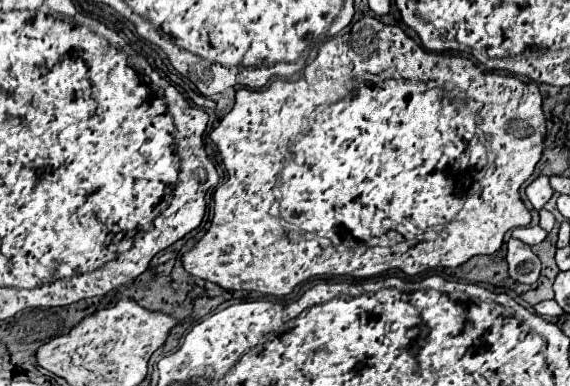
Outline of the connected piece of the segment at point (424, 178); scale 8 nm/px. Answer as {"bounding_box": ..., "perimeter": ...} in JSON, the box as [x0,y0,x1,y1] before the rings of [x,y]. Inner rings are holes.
{"bounding_box":[181,16,547,298],"perimeter":[[[365,16],[365,18],[361,18],[361,20],[359,20],[359,22],[355,22],[355,24],[353,24],[353,26],[351,26],[351,28],[349,28],[349,30],[347,30],[347,32],[343,32],[343,34],[337,34],[337,36],[333,36],[333,38],[329,38],[329,40],[325,40],[325,42],[323,42],[323,44],[321,44],[321,48],[319,48],[319,54],[317,54],[317,58],[315,58],[315,60],[313,60],[313,62],[311,62],[311,64],[309,64],[309,66],[305,66],[305,70],[303,70],[303,76],[301,76],[301,78],[297,78],[297,80],[281,80],[281,78],[279,78],[279,80],[273,80],[273,82],[271,82],[271,84],[269,84],[269,86],[267,86],[267,88],[263,88],[263,90],[249,90],[249,88],[241,88],[241,90],[237,90],[237,98],[235,98],[235,106],[233,106],[233,110],[231,110],[231,112],[229,112],[229,114],[227,114],[227,116],[225,116],[225,118],[223,118],[223,120],[221,120],[221,124],[219,124],[219,126],[217,126],[217,128],[215,128],[215,130],[213,130],[213,132],[211,132],[211,140],[213,140],[213,142],[215,142],[215,144],[217,144],[217,146],[219,146],[219,152],[221,152],[221,158],[223,158],[223,164],[225,164],[225,168],[227,168],[227,172],[229,172],[229,180],[227,180],[227,182],[225,182],[225,184],[219,184],[219,186],[217,186],[217,190],[215,190],[215,216],[213,216],[213,224],[211,224],[211,228],[209,228],[209,232],[207,232],[207,234],[205,234],[205,236],[203,236],[203,238],[201,238],[201,240],[199,240],[199,242],[197,242],[197,244],[195,244],[195,246],[193,246],[193,248],[191,248],[191,250],[187,250],[187,252],[185,252],[185,254],[183,254],[183,256],[181,256],[181,260],[183,260],[183,268],[185,268],[185,270],[187,270],[187,272],[189,272],[189,274],[193,274],[193,276],[197,276],[197,278],[201,278],[201,280],[207,280],[207,282],[213,282],[213,284],[217,284],[217,286],[221,286],[221,288],[225,288],[225,290],[247,290],[247,292],[261,292],[261,294],[267,294],[267,296],[279,296],[279,298],[281,298],[281,296],[287,296],[287,294],[291,294],[291,292],[293,292],[293,288],[295,288],[295,286],[297,286],[297,284],[301,284],[301,282],[305,282],[305,280],[309,280],[309,278],[313,278],[313,276],[353,276],[353,278],[371,278],[371,276],[377,276],[377,274],[381,274],[381,272],[387,272],[387,270],[395,270],[395,268],[401,268],[401,270],[403,270],[403,272],[405,272],[405,274],[407,274],[407,276],[415,276],[415,274],[421,274],[421,272],[427,272],[427,270],[433,270],[433,268],[455,268],[455,266],[461,266],[461,264],[465,264],[465,262],[467,262],[467,260],[469,260],[469,258],[473,258],[473,256],[479,256],[479,254],[493,254],[493,252],[497,252],[497,250],[499,250],[499,248],[501,248],[501,242],[503,242],[503,236],[505,236],[505,232],[507,232],[507,230],[511,230],[511,228],[513,228],[513,226],[527,226],[527,224],[529,224],[529,222],[531,222],[531,212],[529,212],[529,210],[527,210],[527,206],[525,206],[525,204],[523,204],[523,200],[521,200],[521,194],[519,194],[519,188],[521,188],[521,186],[523,186],[523,182],[525,182],[525,180],[527,180],[527,178],[529,178],[529,176],[531,176],[531,174],[533,174],[533,172],[535,172],[535,166],[537,166],[537,162],[539,162],[539,160],[541,160],[541,154],[543,154],[543,140],[545,140],[545,132],[547,132],[547,126],[545,126],[545,122],[547,122],[547,118],[545,118],[545,112],[543,112],[543,96],[541,96],[541,92],[539,92],[539,86],[537,86],[537,84],[535,84],[535,82],[523,82],[523,80],[519,80],[519,78],[515,78],[515,76],[511,76],[511,74],[493,74],[493,72],[487,72],[487,70],[481,70],[481,68],[479,68],[479,66],[477,66],[477,64],[475,64],[475,62],[473,62],[473,60],[471,60],[471,58],[467,58],[467,56],[459,56],[459,54],[445,54],[445,52],[427,52],[427,50],[423,50],[423,48],[421,48],[421,46],[419,46],[419,44],[417,44],[417,42],[415,42],[415,40],[413,40],[413,38],[409,38],[409,36],[407,36],[407,34],[405,34],[405,32],[403,32],[403,30],[401,30],[401,28],[399,28],[399,26],[395,26],[395,24],[383,24],[383,22],[379,22],[379,20],[377,20],[377,18],[373,18],[373,16]],[[387,68],[395,68],[395,70],[397,70],[397,74],[391,74],[391,72],[383,72],[383,70],[387,70]],[[439,86],[455,86],[455,88],[459,88],[459,90],[465,90],[465,92],[463,92],[463,94],[467,94],[467,97],[465,97],[465,96],[461,96],[461,94],[462,94],[462,93],[461,93],[461,92],[460,92],[460,91],[459,91],[459,94],[460,94],[460,97],[459,97],[459,101],[463,101],[463,100],[465,100],[465,99],[466,99],[466,101],[465,101],[465,102],[464,102],[464,104],[465,104],[465,105],[466,105],[466,106],[468,106],[468,107],[469,107],[469,104],[470,104],[470,103],[471,103],[471,104],[474,104],[474,103],[476,103],[476,102],[477,102],[477,103],[478,103],[478,102],[479,102],[479,103],[481,103],[481,104],[480,104],[480,105],[481,105],[481,107],[483,107],[483,110],[481,110],[481,112],[479,112],[479,114],[481,114],[481,116],[485,116],[485,120],[483,120],[483,124],[481,124],[481,130],[483,130],[483,135],[484,135],[484,137],[485,137],[485,138],[487,138],[487,140],[489,140],[489,144],[491,144],[491,150],[493,150],[493,152],[495,152],[495,172],[493,172],[493,174],[492,174],[492,175],[491,175],[491,177],[488,177],[488,178],[487,178],[487,182],[486,182],[486,181],[485,181],[485,182],[484,182],[484,187],[483,187],[483,192],[481,192],[481,196],[483,196],[483,200],[479,200],[479,202],[476,202],[476,200],[475,200],[475,205],[474,205],[474,201],[473,201],[473,200],[472,200],[472,201],[471,201],[471,199],[469,199],[469,200],[467,200],[467,202],[465,202],[465,205],[464,205],[464,206],[463,206],[463,208],[462,208],[462,209],[461,209],[461,200],[459,200],[459,198],[461,198],[461,194],[463,194],[463,192],[465,192],[465,190],[467,190],[467,188],[469,188],[469,186],[471,186],[471,182],[473,182],[473,174],[475,174],[475,170],[477,170],[477,162],[479,162],[479,160],[483,160],[483,158],[485,158],[485,156],[487,156],[487,150],[485,150],[485,146],[487,146],[487,141],[486,141],[486,140],[485,140],[485,138],[484,138],[484,137],[482,137],[482,136],[480,136],[480,137],[479,137],[479,118],[477,118],[477,112],[473,112],[473,110],[471,110],[471,108],[469,108],[469,116],[439,116],[439,108],[433,108],[433,104],[435,104],[435,101],[441,101],[441,99],[443,99],[443,98],[445,98],[445,90],[444,90],[444,89],[441,89],[441,87],[439,87]],[[275,202],[279,202],[279,206],[281,206],[281,214],[279,214],[279,217],[277,217],[277,216],[271,216],[271,214],[270,214],[270,213],[269,213],[269,214],[267,214],[267,212],[269,212],[269,210],[270,210],[270,208],[271,208],[271,206],[272,206],[272,205],[271,205],[271,204],[273,204],[273,203],[275,203]],[[430,228],[431,228],[431,229],[433,229],[433,230],[434,230],[434,231],[435,231],[435,232],[436,232],[436,233],[438,233],[438,232],[440,232],[440,231],[441,231],[441,230],[443,230],[443,232],[441,232],[441,234],[439,234],[439,236],[437,236],[437,240],[431,240],[431,242],[422,242],[422,241],[416,241],[416,238],[417,238],[417,236],[419,236],[419,234],[423,234],[423,232],[425,232],[425,230],[427,230],[427,229],[430,229]],[[319,237],[323,237],[323,238],[329,238],[329,240],[331,240],[331,242],[332,242],[332,245],[334,245],[334,246],[335,246],[335,247],[336,247],[336,246],[337,246],[337,244],[347,244],[347,242],[349,242],[349,240],[347,240],[347,238],[353,238],[353,240],[355,240],[355,242],[363,242],[363,244],[365,244],[365,246],[367,246],[367,248],[375,248],[375,246],[395,246],[395,244],[399,244],[399,242],[403,242],[403,241],[404,241],[404,240],[406,240],[406,241],[407,241],[407,242],[411,242],[411,241],[412,241],[412,240],[415,240],[415,245],[416,245],[416,244],[417,244],[417,243],[419,243],[419,242],[421,242],[421,244],[417,244],[417,246],[413,246],[413,248],[409,248],[409,250],[407,250],[407,252],[405,252],[405,254],[391,254],[391,256],[387,256],[387,258],[385,258],[385,256],[367,256],[367,254],[361,254],[361,252],[349,252],[349,250],[335,250],[335,248],[333,248],[333,246],[329,246],[329,248],[323,248],[323,246],[319,246],[319,243],[318,243],[318,240],[317,240],[317,238],[319,238]]]}

